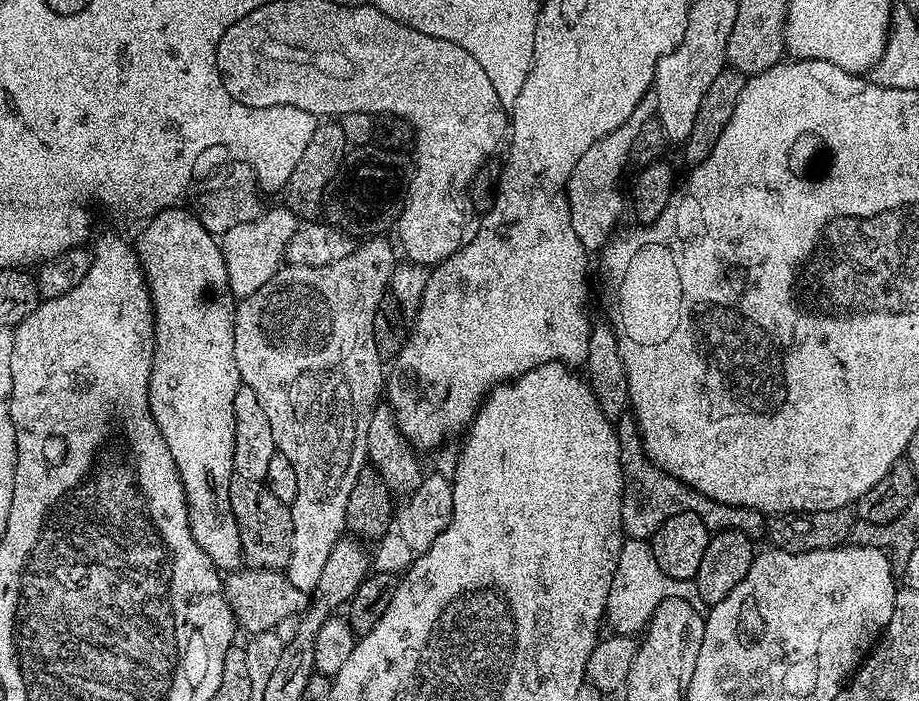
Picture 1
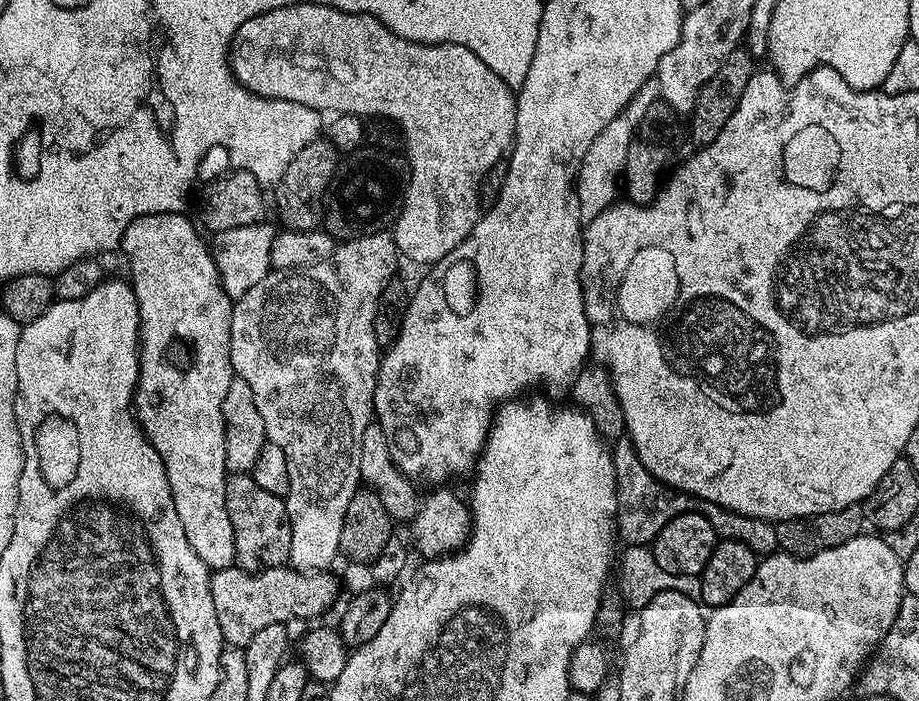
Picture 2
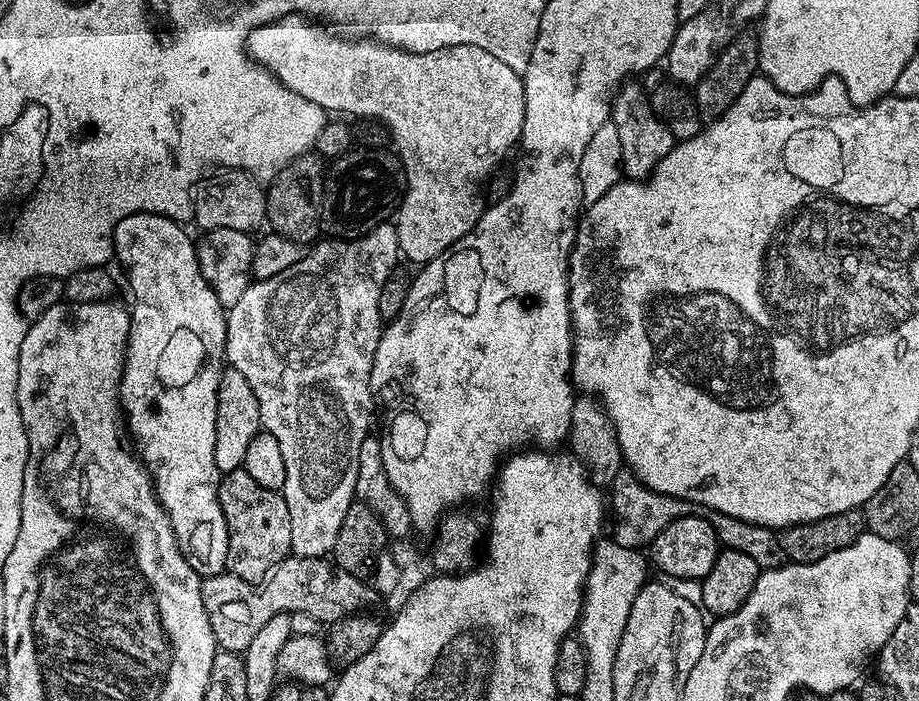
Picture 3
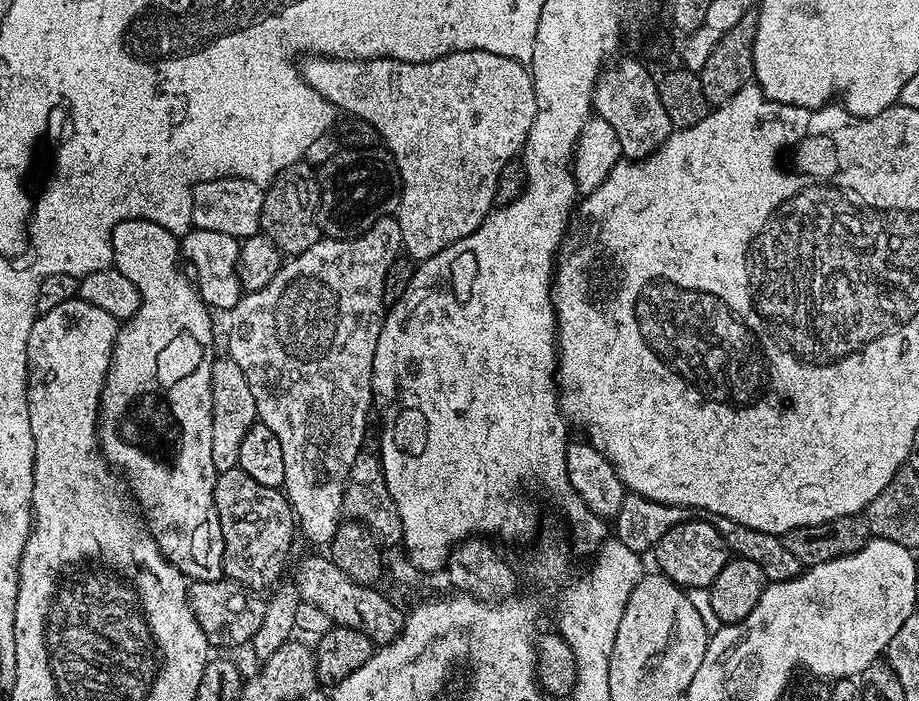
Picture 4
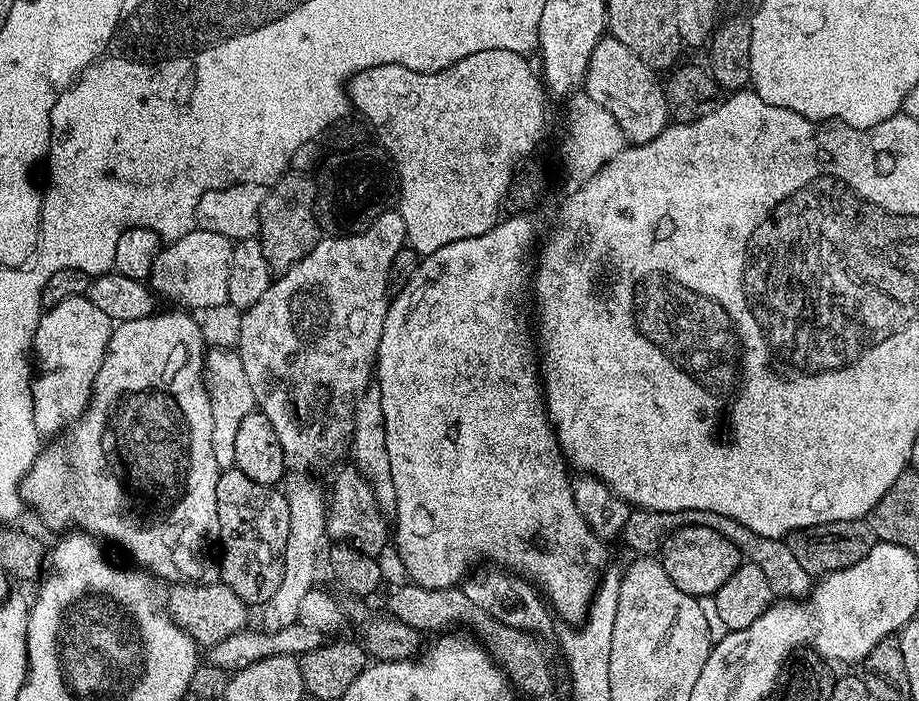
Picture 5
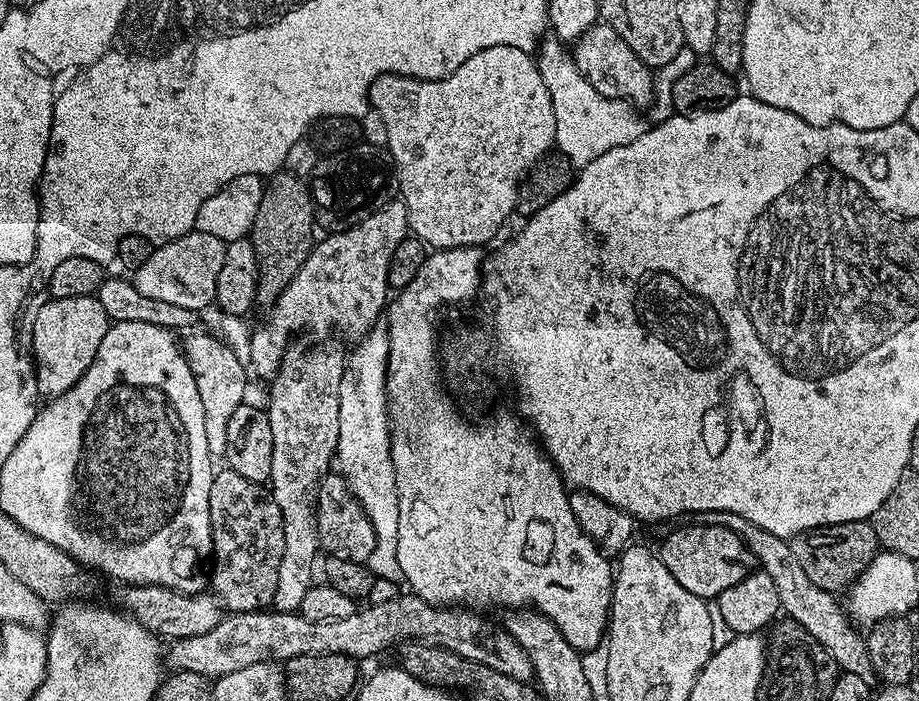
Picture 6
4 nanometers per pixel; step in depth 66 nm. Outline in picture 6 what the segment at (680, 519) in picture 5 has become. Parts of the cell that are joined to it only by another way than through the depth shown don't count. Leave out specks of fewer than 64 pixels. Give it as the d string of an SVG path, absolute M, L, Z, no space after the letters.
M698 512L695 513L694 520L698 524L726 526L744 539L744 544L755 554L759 567L766 574L770 574L774 581L781 609L791 619L797 620L828 651L834 658L837 669L865 678L873 675L868 645L861 629L853 623L841 603L839 606L833 593L822 590L814 586L814 582L810 582L806 570L802 570L802 562L798 562L791 543L785 537L770 534L770 530L762 530L762 526L754 526L754 522L746 522L746 518L729 512Z

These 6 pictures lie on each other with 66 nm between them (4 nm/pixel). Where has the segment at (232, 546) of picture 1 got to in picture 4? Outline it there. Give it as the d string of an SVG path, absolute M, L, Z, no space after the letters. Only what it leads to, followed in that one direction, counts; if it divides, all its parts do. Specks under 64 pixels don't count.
M149 220L118 222L118 226L114 226L112 231L112 263L118 271L126 274L126 278L130 278L130 282L134 282L134 286L138 286L140 309L136 316L131 316L130 319L123 321L116 333L116 345L112 351L112 361L106 374L104 393L100 396L100 422L98 425L100 450L108 459L109 465L115 466L122 473L123 479L148 525L148 531L156 539L156 544L162 550L162 554L167 556L189 578L219 577L224 570L224 539L222 538L218 510L214 506L214 486L218 473L214 466L214 457L210 454L212 449L210 446L210 438L212 437L212 367L216 365L218 359L216 332L212 329L213 313L204 303L204 299L201 298L193 277L182 267L181 241L170 230L166 230L166 226L158 226L158 222L150 222Z

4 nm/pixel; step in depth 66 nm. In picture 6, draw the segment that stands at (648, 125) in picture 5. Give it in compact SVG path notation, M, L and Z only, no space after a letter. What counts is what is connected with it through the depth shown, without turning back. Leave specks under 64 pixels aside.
M597 22L586 29L575 41L574 59L578 70L593 84L599 95L625 100L632 106L651 102L653 73L642 62L642 58L638 58L638 54L634 54L634 50L622 42L620 35L609 24Z

